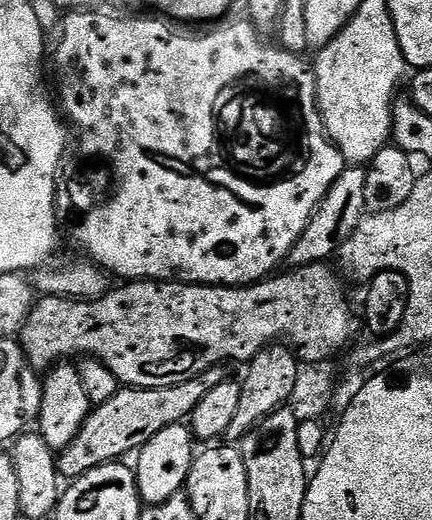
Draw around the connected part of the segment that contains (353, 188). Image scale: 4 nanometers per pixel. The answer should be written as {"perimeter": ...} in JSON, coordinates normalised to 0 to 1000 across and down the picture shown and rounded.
{"perimeter":[[[840,317],[796,319],[794,331],[771,348],[762,371],[738,390],[738,400],[720,413],[706,448],[678,471],[667,487],[662,504],[676,506],[676,515],[699,517],[727,506],[757,506],[766,496],[782,492],[785,477],[799,471],[840,421],[850,396],[845,394],[845,340],[850,323]]]}

